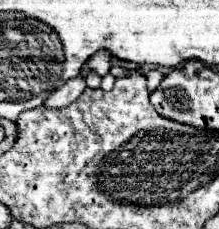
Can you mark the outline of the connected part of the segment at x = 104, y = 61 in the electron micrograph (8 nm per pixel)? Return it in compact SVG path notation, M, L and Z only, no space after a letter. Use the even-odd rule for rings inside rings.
M99 51L99 53L95 53L95 55L83 65L83 71L81 71L79 75L81 75L81 77L87 77L89 71L95 71L99 77L103 77L103 75L109 73L109 69L111 69L109 51Z

